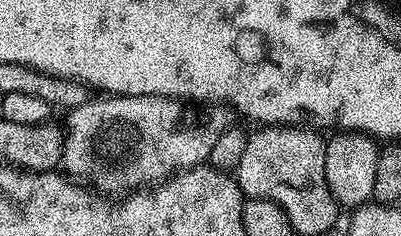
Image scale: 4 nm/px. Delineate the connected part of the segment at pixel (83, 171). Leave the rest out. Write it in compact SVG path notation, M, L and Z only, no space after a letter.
M103 94L98 98L89 98L81 106L66 113L61 168L74 183L94 190L100 197L127 198L140 190L150 189L188 172L191 168L206 165L217 138L221 138L221 134L232 127L230 115L232 113L223 106L196 106L168 96Z

